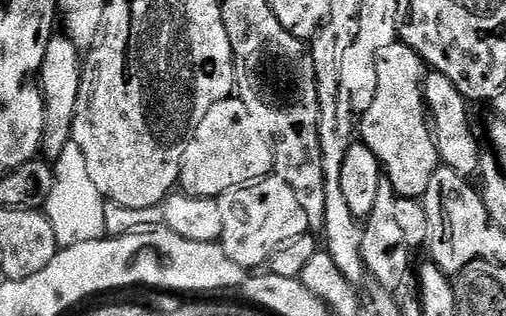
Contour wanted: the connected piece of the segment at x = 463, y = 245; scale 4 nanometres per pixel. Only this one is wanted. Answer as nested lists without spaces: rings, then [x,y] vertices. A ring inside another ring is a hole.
[[[440,165],[429,177],[429,185],[421,197],[427,222],[427,242],[430,262],[436,263],[447,276],[458,276],[464,265],[476,254],[475,239],[483,239],[483,232],[488,227],[487,210],[483,198],[474,186],[453,169]]]

